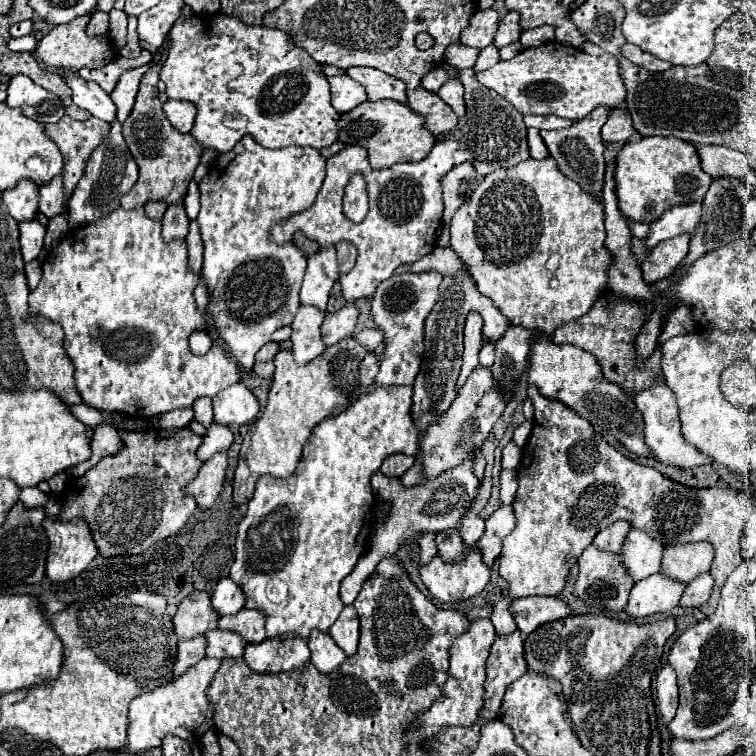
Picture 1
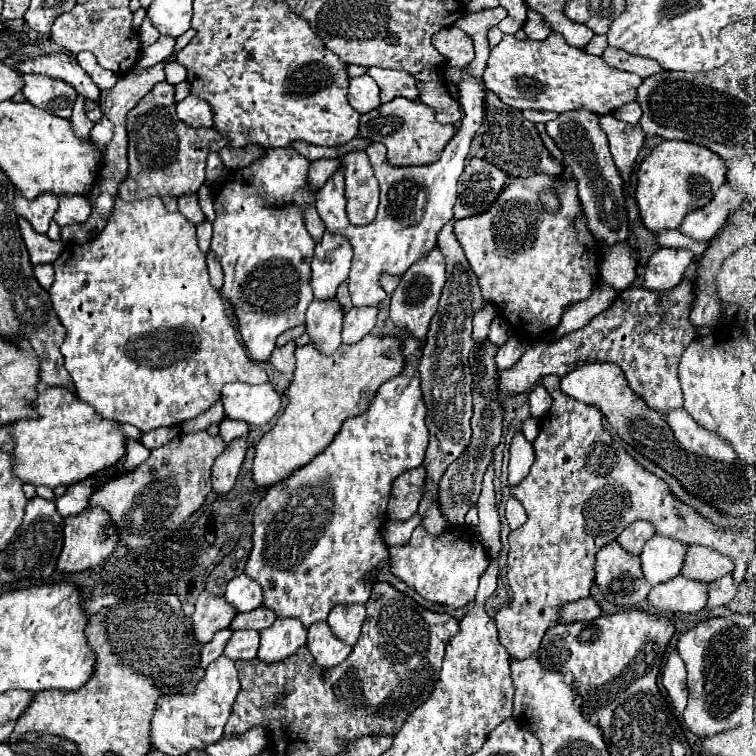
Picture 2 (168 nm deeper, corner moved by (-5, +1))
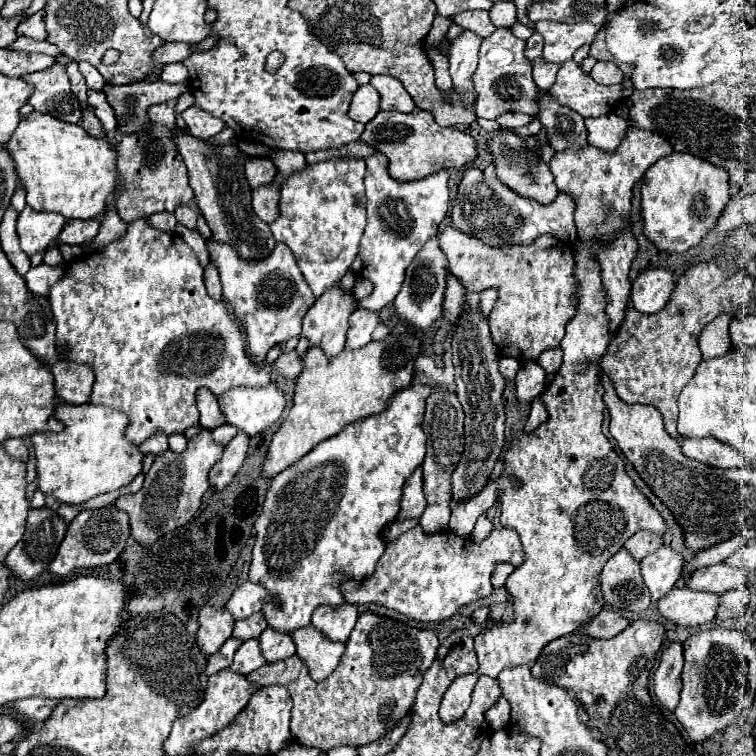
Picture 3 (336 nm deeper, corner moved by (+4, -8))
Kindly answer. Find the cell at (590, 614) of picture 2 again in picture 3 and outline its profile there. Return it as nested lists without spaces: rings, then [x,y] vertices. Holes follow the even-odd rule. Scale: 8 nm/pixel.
[[[601,610],[597,616],[593,616],[585,626],[583,632],[593,636],[593,638],[611,638],[625,630],[629,626],[629,620],[621,618],[617,612],[611,610]]]

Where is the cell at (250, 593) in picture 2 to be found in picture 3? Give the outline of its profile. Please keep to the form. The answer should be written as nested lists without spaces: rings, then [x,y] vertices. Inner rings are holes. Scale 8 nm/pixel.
[[[245,582],[239,588],[235,588],[235,592],[227,600],[225,608],[235,616],[235,620],[239,620],[239,618],[247,618],[247,616],[259,612],[261,606],[267,602],[267,598],[269,598],[269,592],[263,586]]]

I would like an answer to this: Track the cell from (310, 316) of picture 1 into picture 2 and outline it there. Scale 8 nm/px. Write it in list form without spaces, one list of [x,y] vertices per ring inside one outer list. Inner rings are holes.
[[[338,299],[312,301],[306,311],[306,333],[322,355],[332,355],[342,343],[344,309]]]

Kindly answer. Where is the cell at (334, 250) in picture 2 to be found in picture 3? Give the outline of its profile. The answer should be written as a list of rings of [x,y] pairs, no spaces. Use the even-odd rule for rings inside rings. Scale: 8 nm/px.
[[[331,158],[321,164],[307,166],[303,172],[281,184],[281,214],[271,224],[271,232],[277,242],[285,242],[293,250],[315,298],[319,298],[327,288],[339,284],[341,276],[357,256],[359,238],[367,222],[363,176],[363,158]]]

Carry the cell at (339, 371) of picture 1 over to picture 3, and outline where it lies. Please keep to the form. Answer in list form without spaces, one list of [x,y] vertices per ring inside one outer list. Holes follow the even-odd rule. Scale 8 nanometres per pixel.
[[[389,334],[385,340],[369,342],[359,350],[343,350],[335,358],[325,358],[317,346],[311,346],[303,356],[303,372],[295,380],[297,386],[291,412],[281,422],[267,448],[263,478],[271,480],[293,466],[319,442],[339,434],[347,424],[381,412],[393,392],[411,384],[419,346],[421,342],[413,338],[413,334]]]

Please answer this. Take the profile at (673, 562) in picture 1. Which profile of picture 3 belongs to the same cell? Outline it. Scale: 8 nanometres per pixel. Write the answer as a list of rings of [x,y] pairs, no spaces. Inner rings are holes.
[[[721,562],[721,564],[697,568],[683,580],[685,580],[685,586],[689,586],[691,590],[705,590],[705,592],[721,594],[721,592],[727,592],[731,588],[745,584],[747,572],[739,568],[731,568],[729,564]]]

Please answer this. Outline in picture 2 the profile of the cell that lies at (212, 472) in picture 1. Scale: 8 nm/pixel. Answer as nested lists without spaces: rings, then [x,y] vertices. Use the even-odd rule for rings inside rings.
[[[238,437],[214,461],[214,467],[212,467],[212,485],[214,485],[216,493],[220,493],[220,495],[228,493],[234,487],[238,471],[240,471],[240,465],[242,465],[244,455],[246,455],[246,449],[248,449],[246,437]]]

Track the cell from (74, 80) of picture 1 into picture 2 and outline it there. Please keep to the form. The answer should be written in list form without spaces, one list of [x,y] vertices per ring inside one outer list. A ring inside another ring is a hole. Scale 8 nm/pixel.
[[[56,51],[56,53],[46,53],[40,57],[24,59],[14,63],[14,69],[24,73],[40,73],[40,75],[52,75],[58,79],[64,79],[66,83],[72,83],[74,89],[88,99],[100,99],[100,89],[92,83],[92,79],[86,75],[86,71],[78,65],[76,57]]]

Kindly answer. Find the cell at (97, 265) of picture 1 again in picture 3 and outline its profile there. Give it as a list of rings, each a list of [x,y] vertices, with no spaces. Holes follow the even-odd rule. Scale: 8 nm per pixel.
[[[139,218],[127,224],[127,232],[113,240],[111,244],[105,246],[105,250],[89,256],[89,258],[79,258],[73,260],[65,266],[65,274],[61,276],[59,282],[55,282],[49,290],[49,304],[51,304],[51,312],[57,324],[57,334],[55,334],[55,346],[57,352],[61,356],[61,360],[65,362],[73,362],[73,364],[89,364],[93,368],[95,374],[95,384],[89,396],[89,404],[95,406],[111,406],[119,412],[123,412],[129,418],[129,426],[125,432],[125,438],[139,446],[143,444],[149,436],[153,436],[155,432],[165,432],[165,434],[175,434],[175,432],[185,432],[189,426],[199,424],[199,410],[195,406],[195,392],[205,386],[209,388],[213,394],[221,394],[229,388],[235,386],[247,386],[247,388],[259,388],[259,386],[267,386],[271,382],[269,378],[269,368],[267,366],[257,366],[251,362],[251,358],[245,352],[245,340],[241,336],[239,324],[235,322],[231,310],[227,308],[225,302],[217,302],[213,300],[203,284],[203,266],[199,264],[195,252],[183,242],[183,238],[179,238],[179,234],[175,232],[163,232],[153,228],[147,218]]]

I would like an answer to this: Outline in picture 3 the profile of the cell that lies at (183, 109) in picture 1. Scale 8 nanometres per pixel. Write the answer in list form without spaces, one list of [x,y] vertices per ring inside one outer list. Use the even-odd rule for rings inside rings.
[[[197,106],[187,108],[181,116],[183,116],[185,124],[187,124],[189,134],[195,136],[195,138],[201,138],[201,140],[209,140],[209,138],[213,138],[217,132],[221,132],[225,128],[225,122],[217,120],[215,116],[207,114],[205,110],[201,110]]]

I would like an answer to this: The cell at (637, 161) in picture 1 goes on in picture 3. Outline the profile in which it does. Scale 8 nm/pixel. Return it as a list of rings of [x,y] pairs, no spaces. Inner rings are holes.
[[[673,152],[657,160],[643,176],[641,184],[641,216],[643,234],[659,250],[685,252],[697,246],[701,238],[713,228],[725,202],[729,200],[729,174],[711,166],[693,154]]]

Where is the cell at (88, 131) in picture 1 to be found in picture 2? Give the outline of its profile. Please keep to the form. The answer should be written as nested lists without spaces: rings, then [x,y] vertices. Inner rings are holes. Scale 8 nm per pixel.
[[[78,95],[76,103],[74,103],[74,113],[72,113],[72,117],[70,117],[76,135],[80,135],[82,139],[88,137],[90,131],[92,131],[92,127],[94,127],[94,123],[92,123],[92,121],[86,117],[86,113],[84,113],[84,101],[86,101],[86,97],[84,97],[84,95]]]

